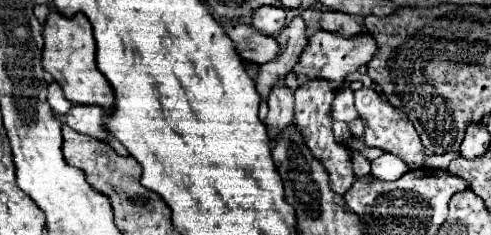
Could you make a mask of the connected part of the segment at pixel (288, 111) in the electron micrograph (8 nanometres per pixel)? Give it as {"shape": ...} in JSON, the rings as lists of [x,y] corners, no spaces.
{"shape":[[[278,78],[274,88],[270,90],[268,106],[270,112],[266,116],[266,126],[270,128],[270,136],[274,138],[294,118],[294,92],[282,78]]]}

